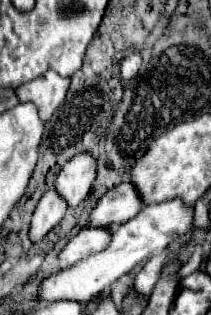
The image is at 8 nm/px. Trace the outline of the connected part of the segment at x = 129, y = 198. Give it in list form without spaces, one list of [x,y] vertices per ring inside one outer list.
[[[123,182],[101,196],[95,210],[91,212],[89,226],[123,224],[131,220],[141,208],[143,204],[139,204],[139,194],[135,194],[131,182]]]

